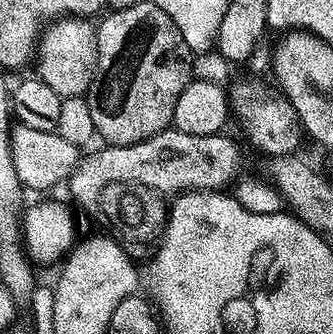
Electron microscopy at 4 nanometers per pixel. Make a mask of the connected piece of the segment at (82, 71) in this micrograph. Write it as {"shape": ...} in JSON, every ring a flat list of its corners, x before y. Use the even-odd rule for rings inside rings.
{"shape":[[65,16,60,20,54,21,52,25,50,25,48,29,40,35,39,41,36,43,35,66,36,62,36,77,41,78,43,80,43,84,47,84,48,87,55,88,55,92,59,92,61,99,82,97,82,95,88,91,90,84,93,83,93,74,97,70,96,25,94,25,92,21,86,20,81,16]]}

